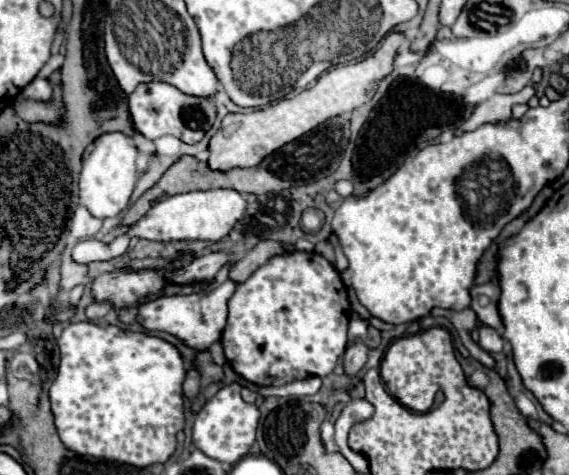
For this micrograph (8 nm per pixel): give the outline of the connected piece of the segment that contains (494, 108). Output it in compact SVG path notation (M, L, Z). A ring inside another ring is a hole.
M527 86L519 94L495 94L489 100L477 104L471 118L459 130L455 130L455 134L475 130L475 128L479 128L481 124L487 124L487 122L505 122L505 120L509 120L511 118L511 106L517 104L517 100L527 100L527 96L531 98L531 90L533 88Z

